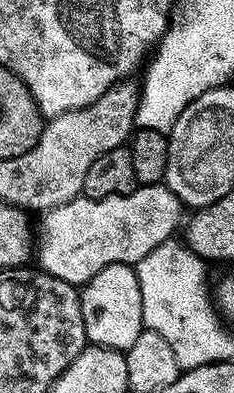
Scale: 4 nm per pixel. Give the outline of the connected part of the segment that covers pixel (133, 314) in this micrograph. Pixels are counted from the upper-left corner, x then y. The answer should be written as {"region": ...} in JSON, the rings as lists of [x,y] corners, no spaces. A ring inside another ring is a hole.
{"region":[[[116,263],[99,269],[99,273],[80,288],[79,294],[85,338],[90,344],[124,352],[135,345],[135,337],[139,337],[143,329],[143,301],[137,272],[130,264]]]}

